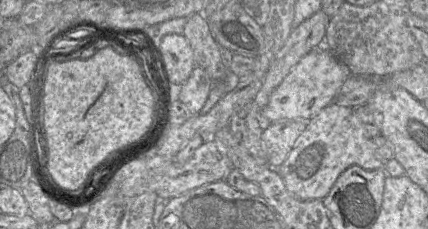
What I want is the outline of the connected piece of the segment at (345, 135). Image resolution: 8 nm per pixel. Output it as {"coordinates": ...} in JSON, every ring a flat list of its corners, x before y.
{"coordinates":[[331,103,323,108,307,122,306,129,299,136,286,160,277,168,286,188,296,198,300,200,323,200,339,175,352,165,358,165,366,170,384,168,385,162,376,157,372,138,366,135,362,124,354,113,354,109,336,103]]}

